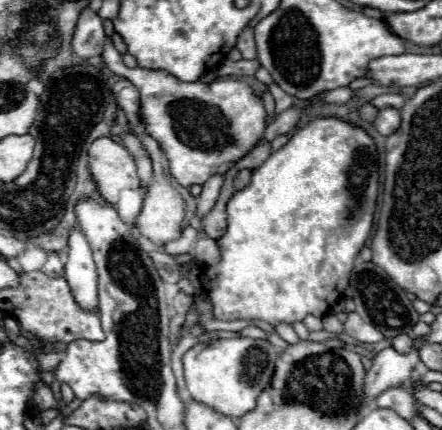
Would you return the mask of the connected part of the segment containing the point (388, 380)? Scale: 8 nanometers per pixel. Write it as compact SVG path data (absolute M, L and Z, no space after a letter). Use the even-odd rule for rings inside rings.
M421 338L415 340L415 348L409 354L397 354L393 348L385 348L373 358L373 366L365 378L365 388L367 388L365 404L373 402L387 388L409 382L411 370L419 362L417 342L421 342Z

